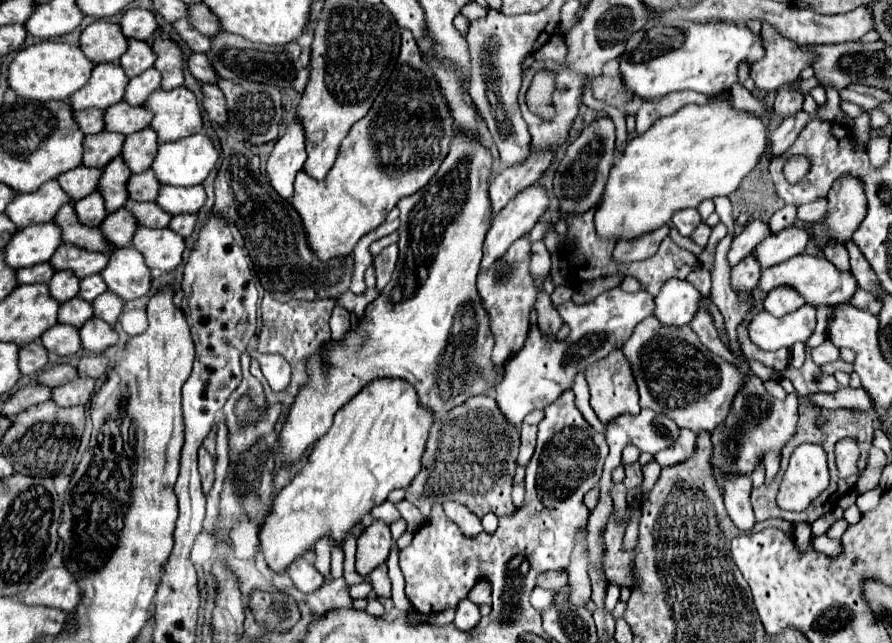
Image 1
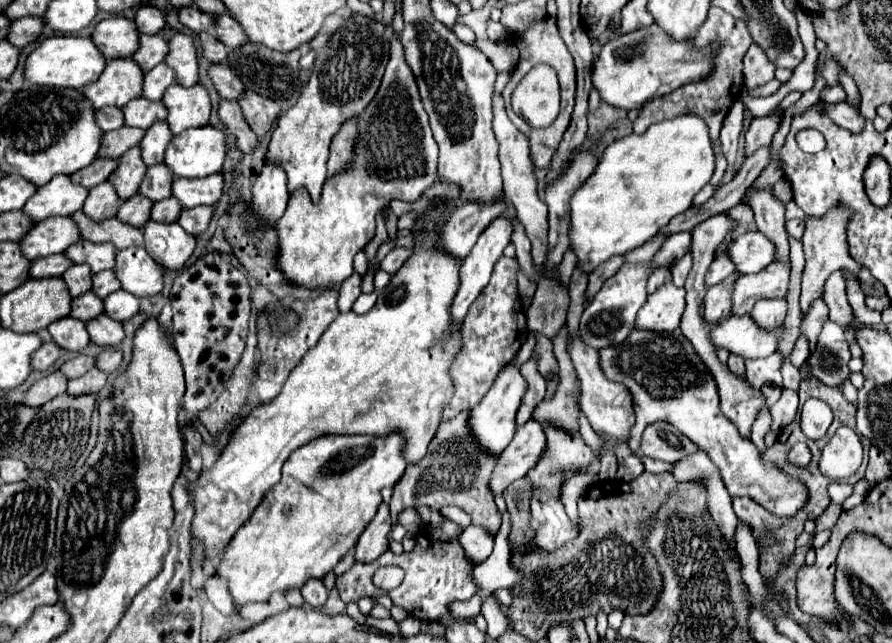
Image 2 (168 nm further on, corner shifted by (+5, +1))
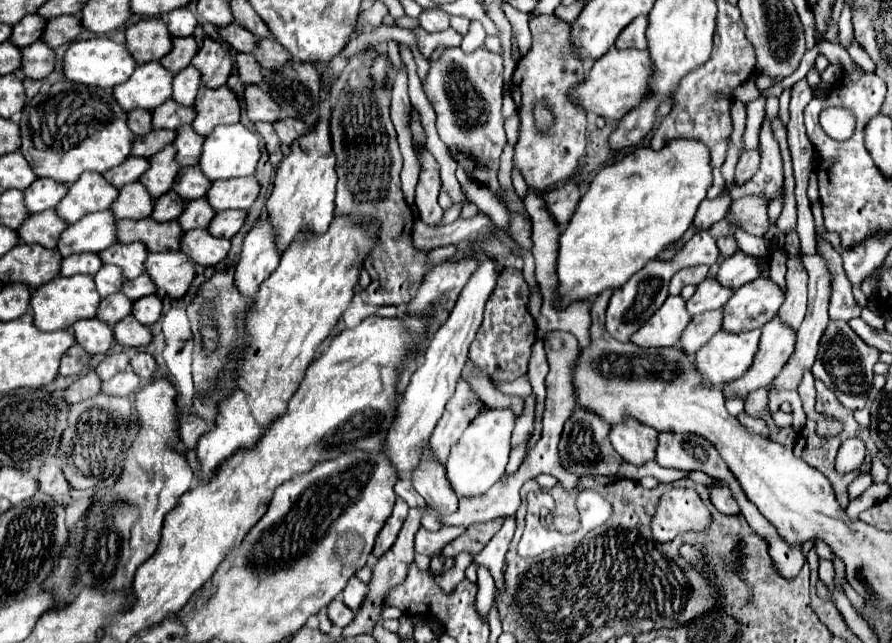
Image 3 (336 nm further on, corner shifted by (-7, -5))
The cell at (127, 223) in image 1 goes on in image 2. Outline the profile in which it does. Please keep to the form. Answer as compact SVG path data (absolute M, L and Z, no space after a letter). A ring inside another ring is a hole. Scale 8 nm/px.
M138 193L132 199L122 203L122 207L118 211L118 219L124 223L130 223L134 227L142 227L150 219L150 209L152 209L152 201Z

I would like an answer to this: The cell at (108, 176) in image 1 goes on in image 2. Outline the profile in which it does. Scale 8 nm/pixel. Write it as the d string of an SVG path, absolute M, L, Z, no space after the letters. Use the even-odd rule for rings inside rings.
M134 147L120 157L116 171L110 175L110 183L116 187L120 199L130 199L138 193L146 169L148 167L140 159L140 147Z

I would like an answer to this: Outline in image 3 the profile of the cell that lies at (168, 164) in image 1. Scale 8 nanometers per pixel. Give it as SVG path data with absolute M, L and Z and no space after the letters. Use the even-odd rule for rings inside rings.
M240 123L234 125L218 125L210 135L204 139L202 155L200 155L200 169L206 177L218 177L218 175L252 175L256 169L256 163L260 159L260 137L246 129Z

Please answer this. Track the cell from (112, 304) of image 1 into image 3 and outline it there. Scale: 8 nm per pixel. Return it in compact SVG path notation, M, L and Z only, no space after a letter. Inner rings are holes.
M146 295L146 297L140 297L132 303L132 317L136 321L140 321L142 325L152 325L158 321L162 313L162 299L160 295Z

